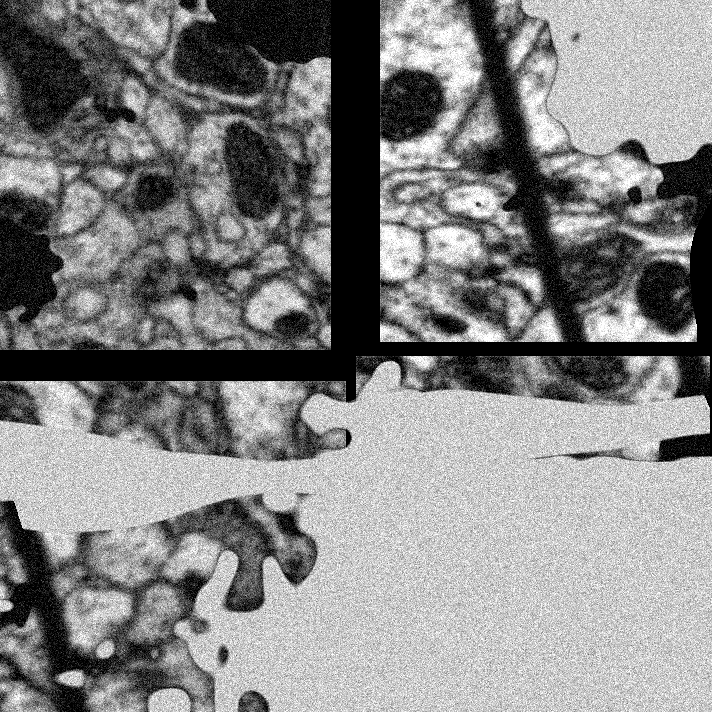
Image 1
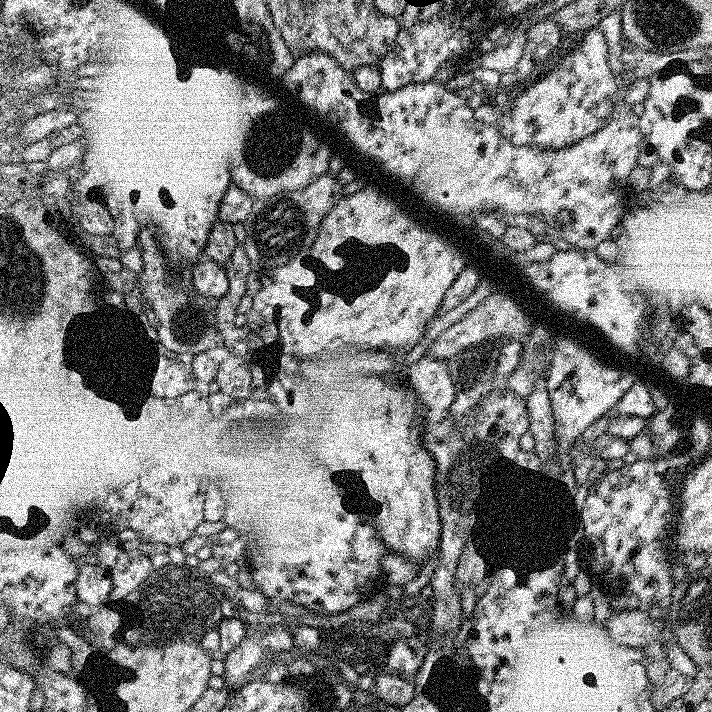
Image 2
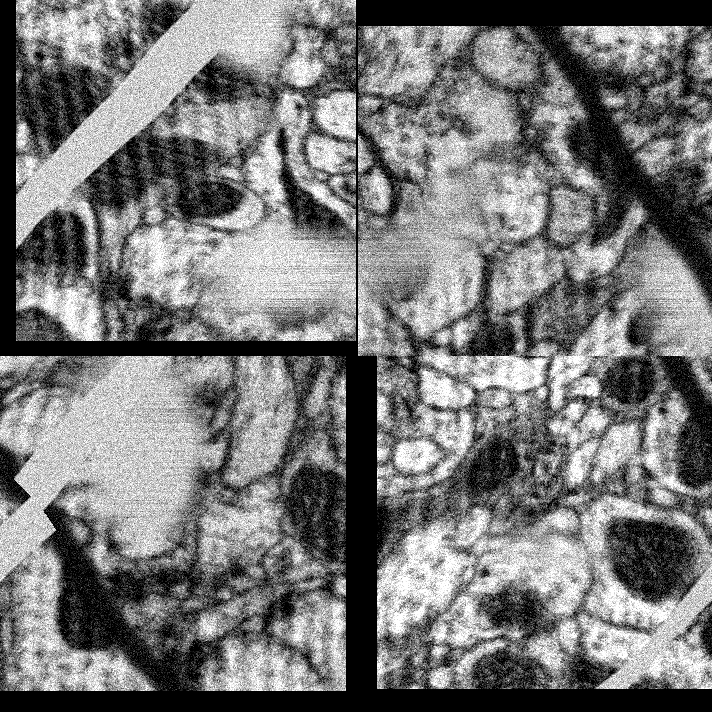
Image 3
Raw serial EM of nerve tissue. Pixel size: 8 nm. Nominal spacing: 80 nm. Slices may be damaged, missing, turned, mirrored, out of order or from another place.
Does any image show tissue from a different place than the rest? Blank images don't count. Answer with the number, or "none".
2

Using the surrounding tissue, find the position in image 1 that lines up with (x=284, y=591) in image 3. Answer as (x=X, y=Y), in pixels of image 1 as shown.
(x=561, y=204)

